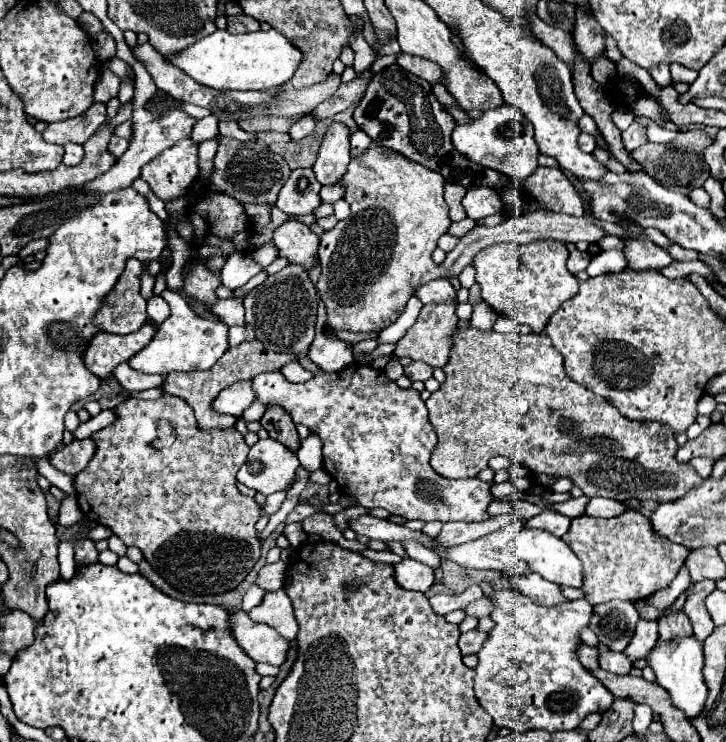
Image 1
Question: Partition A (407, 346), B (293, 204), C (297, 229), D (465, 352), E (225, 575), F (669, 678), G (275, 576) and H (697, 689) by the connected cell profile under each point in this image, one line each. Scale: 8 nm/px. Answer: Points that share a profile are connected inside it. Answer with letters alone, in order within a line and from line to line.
A
B
C
D
E
F H
G

